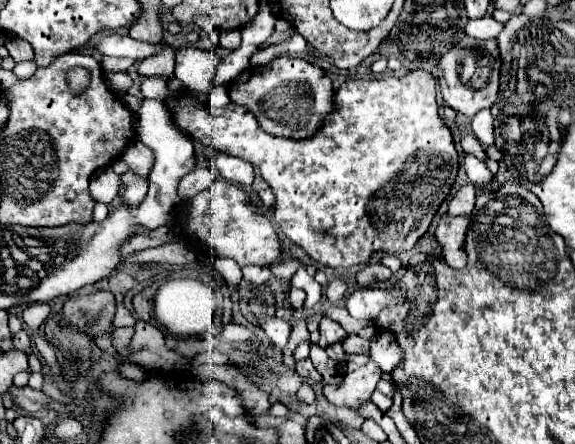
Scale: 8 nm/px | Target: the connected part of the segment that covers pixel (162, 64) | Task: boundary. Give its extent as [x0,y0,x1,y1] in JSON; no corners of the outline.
[138,43,176,77]

